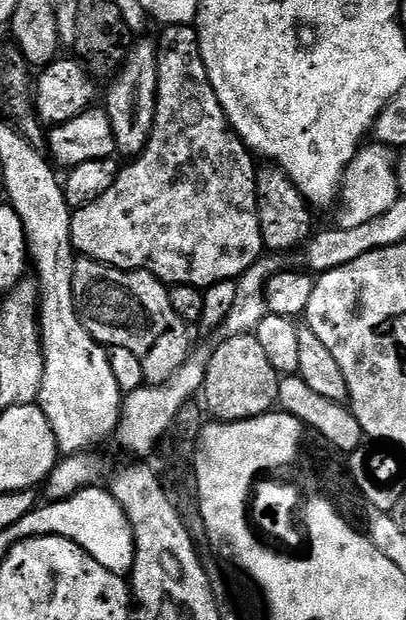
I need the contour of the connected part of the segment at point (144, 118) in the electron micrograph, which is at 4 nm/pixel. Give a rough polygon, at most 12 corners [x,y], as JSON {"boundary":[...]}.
{"boundary":[[134,42],[103,109],[116,154],[143,153],[157,112],[156,42]]}

